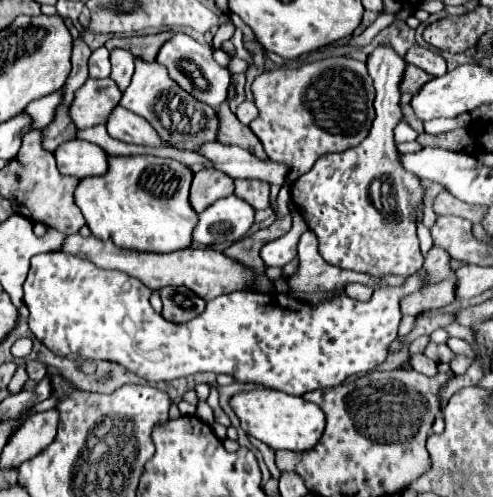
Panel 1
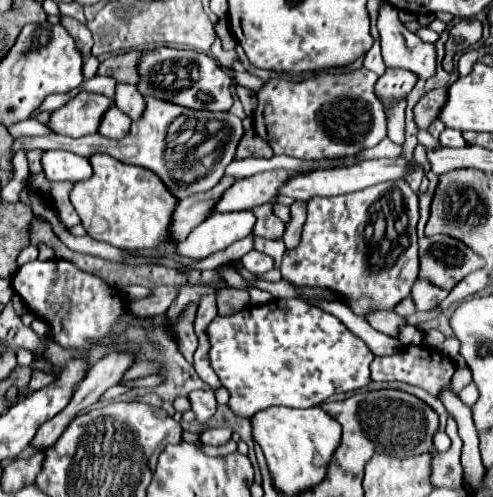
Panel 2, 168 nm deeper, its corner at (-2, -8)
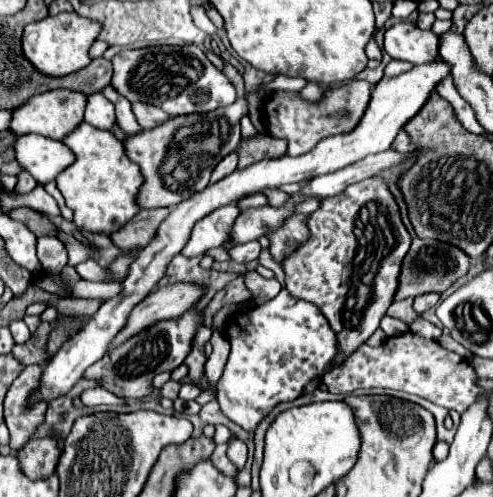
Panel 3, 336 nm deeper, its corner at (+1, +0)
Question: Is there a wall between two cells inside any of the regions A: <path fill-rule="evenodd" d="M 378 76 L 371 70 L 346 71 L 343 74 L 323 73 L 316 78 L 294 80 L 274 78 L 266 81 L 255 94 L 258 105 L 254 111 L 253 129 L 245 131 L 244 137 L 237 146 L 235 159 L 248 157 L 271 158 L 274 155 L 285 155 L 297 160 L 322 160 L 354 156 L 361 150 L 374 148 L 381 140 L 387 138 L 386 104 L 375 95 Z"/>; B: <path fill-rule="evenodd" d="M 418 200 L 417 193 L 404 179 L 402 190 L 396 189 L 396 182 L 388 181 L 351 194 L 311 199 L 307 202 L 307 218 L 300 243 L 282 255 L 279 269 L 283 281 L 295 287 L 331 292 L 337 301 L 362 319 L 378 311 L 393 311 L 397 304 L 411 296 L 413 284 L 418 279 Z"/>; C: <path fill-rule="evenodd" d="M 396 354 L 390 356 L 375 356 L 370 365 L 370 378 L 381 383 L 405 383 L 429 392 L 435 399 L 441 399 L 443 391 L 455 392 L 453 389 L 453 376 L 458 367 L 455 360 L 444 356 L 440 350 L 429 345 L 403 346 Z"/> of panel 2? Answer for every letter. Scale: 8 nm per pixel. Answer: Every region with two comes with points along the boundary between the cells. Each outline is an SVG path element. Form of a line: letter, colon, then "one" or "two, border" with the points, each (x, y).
A: two, border (252, 129), (269, 145), (275, 154)
B: one
C: one

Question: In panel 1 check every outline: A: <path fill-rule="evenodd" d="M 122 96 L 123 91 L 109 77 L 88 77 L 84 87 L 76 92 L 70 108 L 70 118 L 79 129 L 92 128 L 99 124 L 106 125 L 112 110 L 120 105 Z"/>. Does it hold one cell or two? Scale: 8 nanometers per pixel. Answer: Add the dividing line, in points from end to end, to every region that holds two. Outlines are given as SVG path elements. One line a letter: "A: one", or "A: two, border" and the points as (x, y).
A: one

